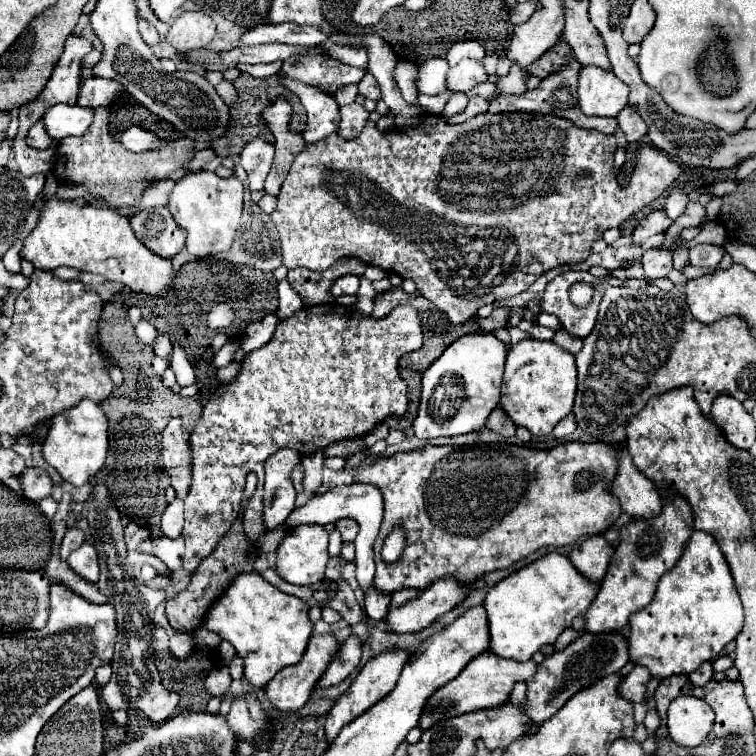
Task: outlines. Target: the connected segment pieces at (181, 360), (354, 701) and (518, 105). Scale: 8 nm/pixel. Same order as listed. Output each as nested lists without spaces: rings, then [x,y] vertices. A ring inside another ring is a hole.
[[[174,343],[174,357],[172,357],[172,369],[176,373],[176,381],[182,387],[194,385],[196,382],[195,370],[191,361],[186,357],[184,349]]]
[[[392,649],[392,651],[386,651],[386,653],[380,653],[376,657],[372,657],[362,669],[360,673],[356,675],[356,679],[352,681],[350,689],[344,691],[338,701],[334,703],[334,707],[328,711],[328,717],[326,717],[326,739],[332,741],[340,729],[344,725],[348,725],[350,721],[354,721],[358,715],[362,715],[366,709],[370,709],[374,703],[378,703],[384,695],[388,695],[394,687],[396,687],[396,681],[400,677],[400,671],[402,667],[406,665],[410,653],[404,651],[404,649]]]
[[[574,59],[568,61],[560,71],[544,77],[540,81],[540,85],[532,91],[526,91],[522,95],[504,95],[504,97],[496,97],[490,101],[490,109],[488,113],[512,113],[512,111],[524,111],[524,113],[542,113],[542,115],[556,115],[556,117],[564,117],[568,121],[572,121],[576,127],[580,129],[596,129],[602,133],[614,133],[616,119],[614,117],[588,117],[584,113],[580,113],[580,107],[576,105],[576,87],[578,87],[578,71],[582,69],[582,65]]]

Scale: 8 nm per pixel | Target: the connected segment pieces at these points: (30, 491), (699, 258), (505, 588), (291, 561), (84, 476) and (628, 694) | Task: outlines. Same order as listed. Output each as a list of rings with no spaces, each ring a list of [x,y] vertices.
[[[26,467],[22,479],[24,479],[24,497],[28,497],[30,501],[40,501],[44,497],[50,497],[54,483],[44,469]]]
[[[696,245],[690,249],[690,263],[694,267],[710,267],[716,269],[724,255],[724,247],[718,245]]]
[[[548,553],[546,557],[508,575],[496,583],[484,599],[490,629],[490,651],[514,661],[532,659],[534,653],[542,651],[542,647],[554,645],[558,635],[570,627],[572,619],[588,609],[598,587],[600,585],[588,585],[588,581],[572,569],[572,563],[558,553]]]
[[[300,525],[284,537],[276,555],[278,555],[276,571],[288,583],[292,583],[292,585],[320,583],[324,579],[326,563],[330,559],[330,555],[328,555],[328,531],[322,525]]]
[[[84,399],[76,407],[58,413],[52,419],[50,433],[42,447],[42,455],[48,465],[52,465],[64,477],[64,481],[74,487],[82,487],[92,477],[96,477],[102,471],[108,455],[108,419],[102,407],[90,399]]]
[[[636,665],[634,671],[630,675],[626,675],[620,683],[620,693],[622,697],[630,699],[632,703],[640,703],[644,701],[646,697],[646,687],[648,687],[648,681],[650,681],[650,671],[646,667],[640,667]]]

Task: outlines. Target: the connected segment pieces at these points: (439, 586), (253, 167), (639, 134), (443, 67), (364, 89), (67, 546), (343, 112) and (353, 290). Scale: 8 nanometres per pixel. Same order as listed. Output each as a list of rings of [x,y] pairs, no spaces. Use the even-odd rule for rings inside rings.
[[[440,579],[424,591],[420,591],[420,589],[400,589],[400,591],[390,595],[392,601],[390,601],[388,613],[384,617],[384,623],[392,633],[418,633],[418,631],[430,627],[438,617],[442,617],[454,605],[458,605],[468,595],[468,591],[470,591],[470,587],[460,585],[458,581],[452,581],[452,579]]]
[[[252,139],[240,153],[240,165],[248,173],[250,191],[264,191],[264,181],[274,157],[274,145],[264,139]]]
[[[626,105],[626,107],[618,113],[616,119],[618,119],[618,125],[620,125],[620,129],[624,131],[628,143],[636,143],[636,141],[640,141],[640,139],[644,137],[644,133],[646,133],[646,123],[644,123],[644,119],[640,117],[640,113],[638,113],[636,107]]]
[[[430,59],[424,65],[418,67],[418,91],[424,95],[440,95],[446,87],[446,75],[450,71],[450,65],[446,59]]]
[[[366,73],[366,75],[362,77],[362,81],[358,83],[358,91],[360,91],[366,99],[372,99],[372,101],[378,101],[378,99],[380,99],[378,83],[376,83],[376,79],[374,79],[370,73]]]
[[[76,527],[68,529],[66,535],[64,535],[64,541],[62,541],[62,551],[60,551],[62,559],[68,559],[68,555],[70,555],[74,549],[78,549],[82,543],[84,543],[84,531],[80,531],[80,529],[76,529]]]
[[[344,105],[340,107],[340,123],[338,123],[338,135],[344,139],[354,139],[362,127],[368,123],[368,111],[358,105]]]
[[[342,275],[334,287],[332,287],[332,295],[340,297],[340,295],[356,295],[360,287],[360,277],[356,275]]]

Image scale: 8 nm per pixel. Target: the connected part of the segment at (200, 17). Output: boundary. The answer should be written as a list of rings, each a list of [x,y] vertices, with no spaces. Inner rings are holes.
[[[186,11],[176,17],[174,25],[166,35],[166,43],[176,51],[202,49],[214,39],[216,23],[210,15],[200,11]]]

